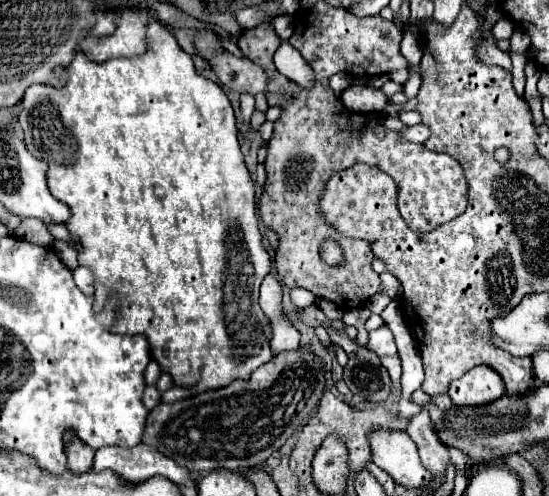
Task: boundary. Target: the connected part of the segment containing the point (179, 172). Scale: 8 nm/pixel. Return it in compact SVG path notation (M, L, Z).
M150 22L148 28L148 52L134 58L116 58L104 64L90 62L84 54L76 54L72 64L64 70L68 72L68 84L60 88L34 84L26 90L20 108L20 126L24 130L24 142L28 150L42 162L48 164L48 186L56 200L64 202L72 216L68 218L66 226L70 232L72 242L82 246L78 252L78 262L88 266L96 276L96 294L94 294L94 310L102 312L108 298L118 298L118 312L116 322L110 326L114 334L142 334L150 344L150 354L158 362L160 370L170 374L176 386L188 388L192 394L202 394L208 390L218 390L228 386L238 378L248 380L250 374L262 366L264 362L272 360L270 340L272 340L272 326L258 304L258 290L264 276L272 270L272 260L268 250L262 244L262 232L258 228L258 214L256 214L256 198L254 198L254 182L246 170L244 156L238 144L238 130L230 100L222 92L222 88L200 76L194 70L190 54L186 54L174 34L166 30L160 22Z

